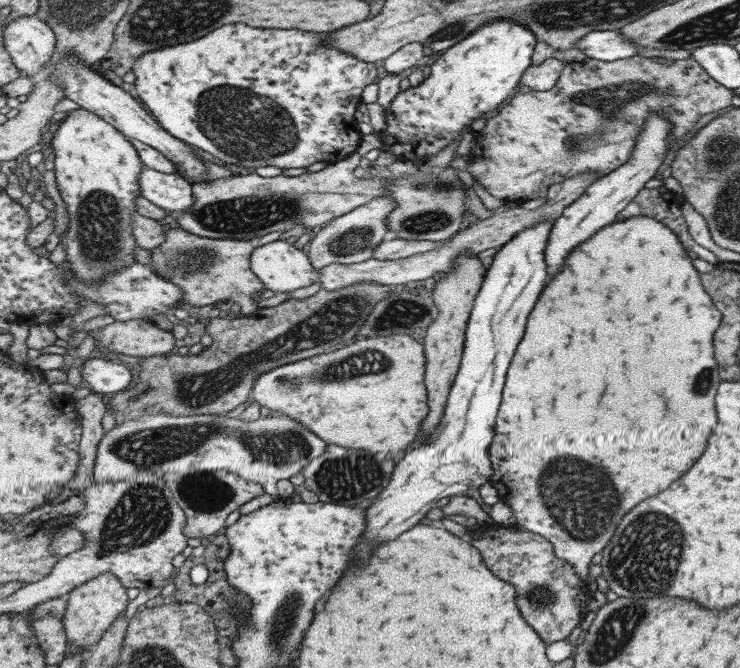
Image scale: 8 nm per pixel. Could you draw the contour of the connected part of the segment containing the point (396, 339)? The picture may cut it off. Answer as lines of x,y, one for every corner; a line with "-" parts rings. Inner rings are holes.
403,334
365,337
365,340
355,340
335,351
315,354
267,370
253,382
250,394
257,404
265,406
272,413
287,414
291,420
303,424
303,428
321,438
325,444
337,444
353,452
356,449
365,450
371,456
378,452
403,450
415,438
417,426
427,414
421,344

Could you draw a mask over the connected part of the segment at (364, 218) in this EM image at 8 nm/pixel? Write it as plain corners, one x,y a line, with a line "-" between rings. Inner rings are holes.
377,196
371,202
365,202
357,208
353,208
353,210
349,210
347,214
331,219
308,242
309,264
313,266
313,269
319,269
327,266
327,264
353,264
371,259
371,252
387,234
387,226
385,226
387,218
385,218
385,215
391,209
395,209
391,196

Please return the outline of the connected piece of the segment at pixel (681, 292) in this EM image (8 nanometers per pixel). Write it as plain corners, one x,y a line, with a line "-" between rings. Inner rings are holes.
637,216
605,226
599,230
599,236
593,234
579,248
571,248
561,272
547,284
535,302
524,326
525,334
522,334
523,338
518,342
506,370
501,403
495,415
495,432
488,450
492,470
490,484
498,498
511,508
515,524
545,538
551,544
554,555
571,563
575,573
587,583
591,557
600,553
609,542
621,516
641,500
663,492
673,480
689,470
705,450
709,432
717,422
713,398
719,384
719,374
711,374
715,368
711,338
721,316
712,300
703,292
691,261
685,256
675,234
656,219

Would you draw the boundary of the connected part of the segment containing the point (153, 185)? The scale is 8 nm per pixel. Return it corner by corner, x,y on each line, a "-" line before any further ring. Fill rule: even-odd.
142,166
137,187
139,196
168,214
173,211
185,212
193,204
191,184
177,173
164,174

